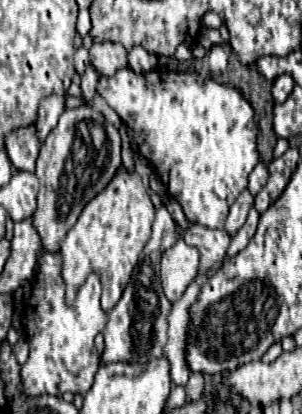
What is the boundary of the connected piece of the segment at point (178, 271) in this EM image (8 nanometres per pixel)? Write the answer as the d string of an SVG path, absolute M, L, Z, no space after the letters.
M178 240L170 250L162 254L160 278L164 294L170 302L178 300L184 294L188 284L198 274L198 264L200 264L198 248L186 246L184 240Z

